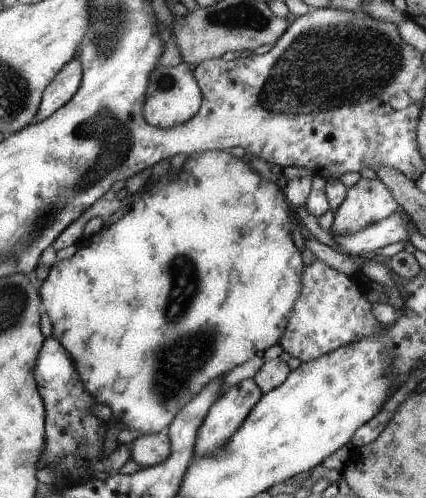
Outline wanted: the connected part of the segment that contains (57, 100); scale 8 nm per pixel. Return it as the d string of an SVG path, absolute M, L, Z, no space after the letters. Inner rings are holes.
M76 55L67 60L49 84L45 85L37 112L30 120L30 124L46 119L57 108L63 106L73 96L73 93L77 92L81 77L82 66Z

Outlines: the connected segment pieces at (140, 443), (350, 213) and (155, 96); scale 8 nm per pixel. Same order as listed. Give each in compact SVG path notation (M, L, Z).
M164 432L145 433L129 444L130 458L140 468L150 467L164 461L170 453L170 440Z
M361 177L347 189L344 201L333 211L331 233L354 233L396 210L398 204L378 179Z
M181 62L173 67L162 67L157 64L148 76L142 118L148 125L162 129L182 125L195 116L202 98L200 87L192 72L189 71L187 63Z

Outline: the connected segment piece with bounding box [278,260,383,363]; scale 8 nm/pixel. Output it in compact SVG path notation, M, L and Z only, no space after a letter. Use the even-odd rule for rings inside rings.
M315 260L306 266L300 276L300 293L290 308L278 345L302 363L354 340L378 335L383 326L371 315L371 303L363 298L363 288L352 276L331 269L321 261Z

